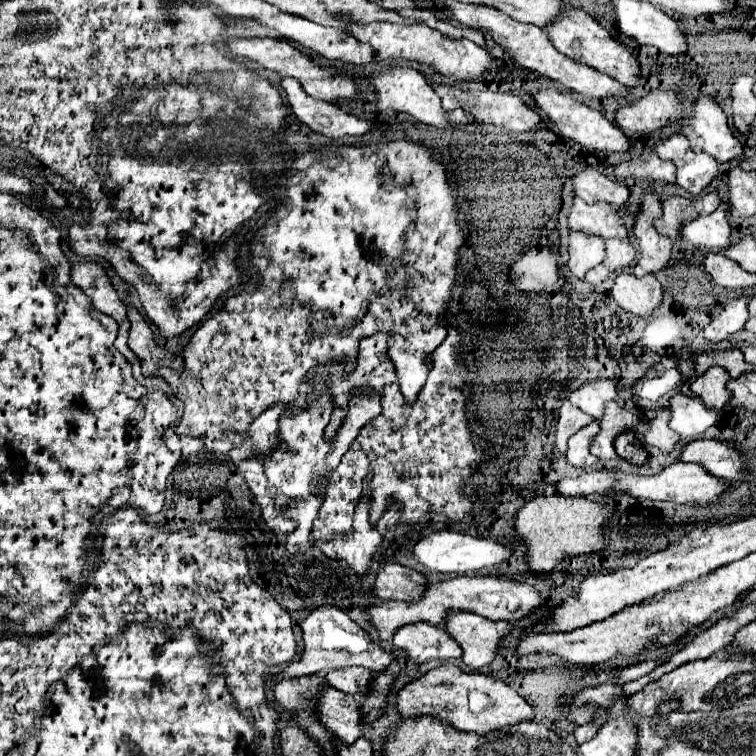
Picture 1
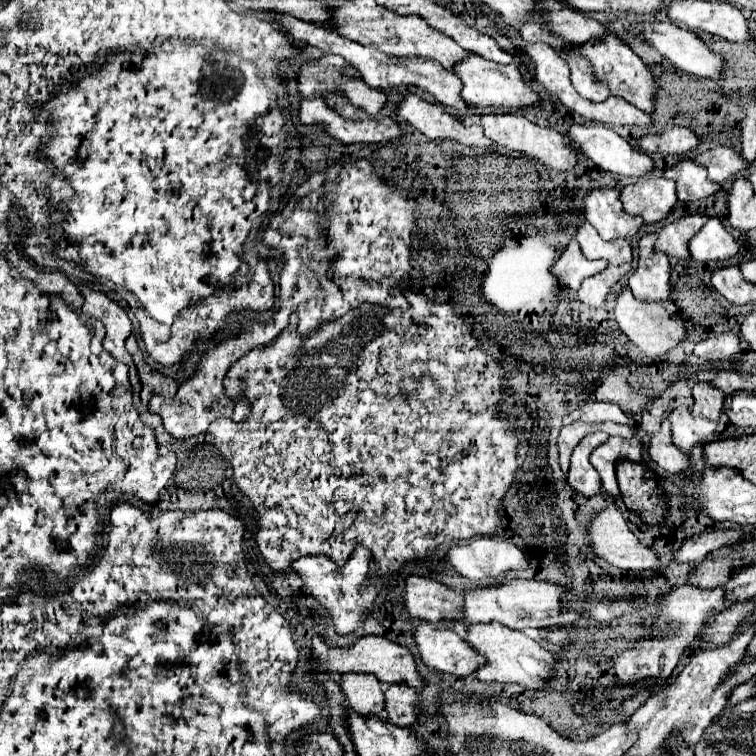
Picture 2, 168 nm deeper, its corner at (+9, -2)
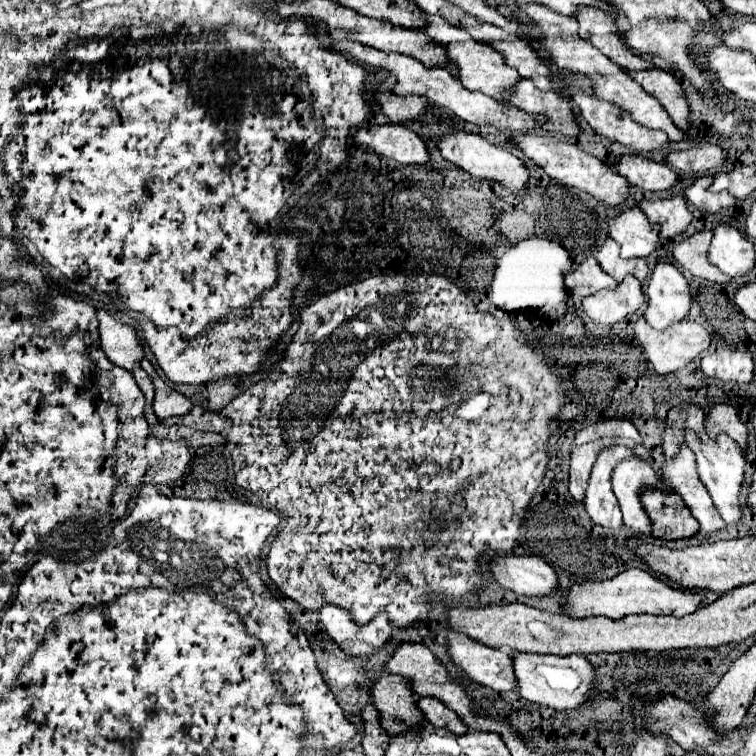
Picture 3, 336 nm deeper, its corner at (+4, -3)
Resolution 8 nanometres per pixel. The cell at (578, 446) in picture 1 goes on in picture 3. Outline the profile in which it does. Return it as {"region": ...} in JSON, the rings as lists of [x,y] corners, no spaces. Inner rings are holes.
{"region":[[[616,445],[606,447],[604,451],[600,451],[600,455],[596,455],[596,463],[592,465],[592,475],[584,493],[586,511],[594,519],[594,523],[610,529],[618,529],[622,525],[622,513],[610,485],[610,473],[618,461],[630,457],[632,453],[634,451],[630,451],[628,447]]]}

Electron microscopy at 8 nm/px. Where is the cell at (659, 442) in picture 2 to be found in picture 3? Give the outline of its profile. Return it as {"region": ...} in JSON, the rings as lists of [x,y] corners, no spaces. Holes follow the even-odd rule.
{"region":[[[686,445],[680,447],[676,457],[672,457],[662,465],[662,477],[664,477],[664,483],[672,487],[690,507],[702,531],[710,533],[710,531],[724,529],[726,523],[720,519],[720,513],[716,511],[712,497],[708,495],[704,483],[700,481],[694,453]]]}

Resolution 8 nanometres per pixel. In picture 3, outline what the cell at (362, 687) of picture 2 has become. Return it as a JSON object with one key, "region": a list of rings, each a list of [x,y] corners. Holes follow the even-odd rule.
{"region":[[[382,675],[370,685],[370,697],[380,713],[380,727],[390,735],[406,733],[410,727],[418,727],[422,713],[412,699],[408,681],[400,675]]]}

